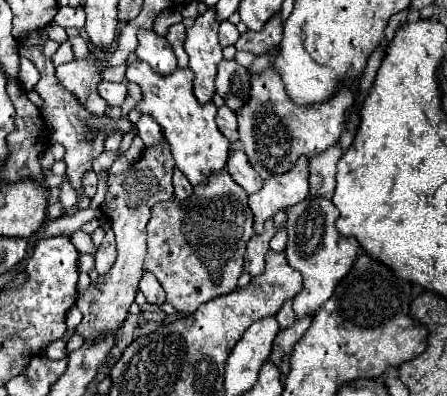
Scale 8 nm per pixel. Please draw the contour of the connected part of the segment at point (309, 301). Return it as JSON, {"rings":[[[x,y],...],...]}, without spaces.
{"rings":[[[307,196],[299,204],[293,204],[293,208],[285,208],[285,212],[289,232],[285,254],[291,268],[299,270],[303,276],[303,290],[293,298],[295,316],[301,318],[305,314],[315,314],[317,308],[331,298],[335,286],[353,266],[353,260],[359,252],[359,244],[351,236],[341,236],[337,232],[335,222],[339,218],[339,212],[329,198]]]}

